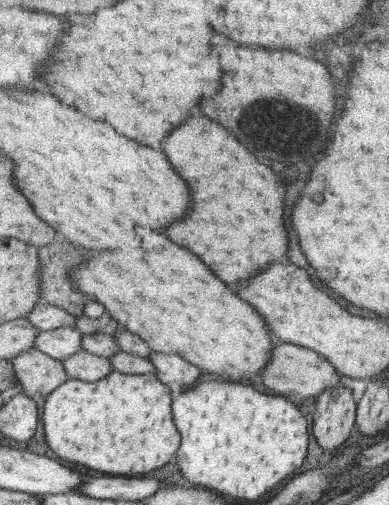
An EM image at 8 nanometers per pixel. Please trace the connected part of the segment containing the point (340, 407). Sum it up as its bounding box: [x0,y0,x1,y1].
[312,385,354,450]

